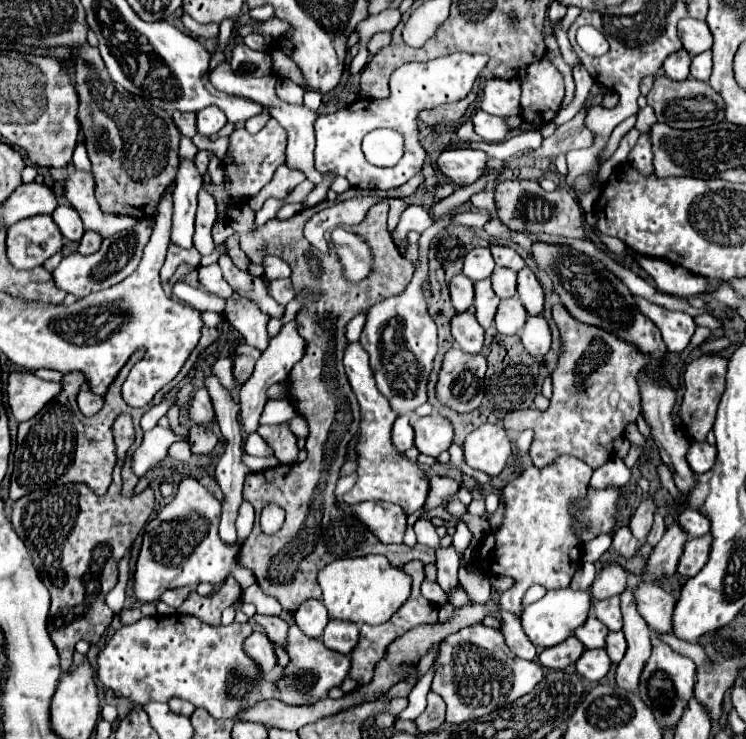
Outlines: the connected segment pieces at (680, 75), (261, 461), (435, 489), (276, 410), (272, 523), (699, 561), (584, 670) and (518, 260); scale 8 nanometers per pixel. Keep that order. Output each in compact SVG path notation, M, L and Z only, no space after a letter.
M681 48L681 50L667 56L663 70L673 80L685 80L689 76L689 64L691 64L691 56L687 50Z
M243 456L243 464L249 466L253 472L257 470L269 470L269 468L275 468L279 464L279 460L275 456L269 456L269 458L253 458L253 456Z
M427 472L425 478L429 482L429 496L427 496L427 504L425 504L427 510L431 510L435 506L443 506L445 498L451 494L457 494L457 490L459 490L459 484L453 478L437 476L431 472Z
M269 400L265 404L265 410L263 410L259 422L261 424L283 424L283 422L293 420L295 416L299 416L299 412L291 402L287 402L287 400L279 400L279 402Z
M267 504L261 512L261 528L265 534L275 534L285 522L285 510L277 504Z
M705 534L705 536L699 536L699 538L689 538L685 542L685 550L681 554L677 572L681 576L687 576L687 578L695 576L703 568L703 564L707 562L709 546L711 546L711 534Z
M605 648L585 650L581 654L581 658L575 662L577 672L591 682L599 682L609 672L609 666L611 666L611 660L609 660Z
M493 244L491 246L491 254L495 258L495 264L497 266L505 266L505 268L511 268L511 270L521 270L525 266L523 258L509 246L499 246L499 244Z

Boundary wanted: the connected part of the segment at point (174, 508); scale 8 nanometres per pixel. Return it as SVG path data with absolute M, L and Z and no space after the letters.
M181 478L173 500L145 526L143 546L141 546L137 566L135 566L135 588L133 588L135 596L141 602L157 602L165 590L177 588L177 586L197 586L199 582L219 584L219 582L223 582L223 578L227 578L227 574L235 576L241 590L255 584L255 577L250 570L235 568L235 556L239 552L239 546L225 546L221 542L221 538L217 534L219 516L221 516L221 502L195 478Z

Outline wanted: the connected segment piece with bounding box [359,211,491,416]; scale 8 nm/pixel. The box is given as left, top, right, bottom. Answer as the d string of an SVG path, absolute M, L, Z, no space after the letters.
M468 211L456 214L452 219L436 221L433 226L423 232L419 239L419 265L415 268L412 282L397 296L377 302L367 310L365 328L361 332L361 346L369 354L371 370L375 374L377 390L389 400L389 406L395 414L415 412L421 404L427 402L427 382L433 370L433 358L437 354L437 328L431 316L427 314L425 300L421 296L421 284L428 277L427 245L438 236L449 224L455 222L469 227L483 228L491 220L484 211Z

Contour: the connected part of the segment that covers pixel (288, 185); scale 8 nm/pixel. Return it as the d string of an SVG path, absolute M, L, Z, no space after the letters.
M281 164L281 166L277 168L277 172L275 172L271 184L267 184L267 188L263 188L259 194L255 194L247 204L257 212L267 198L283 200L283 198L287 198L287 194L289 194L299 182L303 182L303 180L305 180L305 174L303 174L303 172L299 172L299 170L295 170L295 168L287 168L287 164Z

